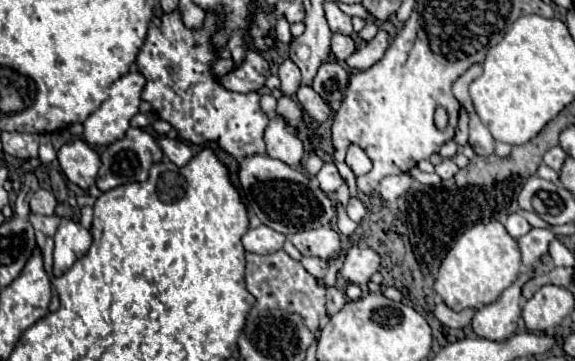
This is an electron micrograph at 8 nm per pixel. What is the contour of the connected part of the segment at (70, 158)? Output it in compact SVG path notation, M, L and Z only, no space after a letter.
M74 141L64 145L58 151L58 161L60 161L62 173L68 177L70 183L78 185L80 189L88 189L96 185L100 157L84 141Z

